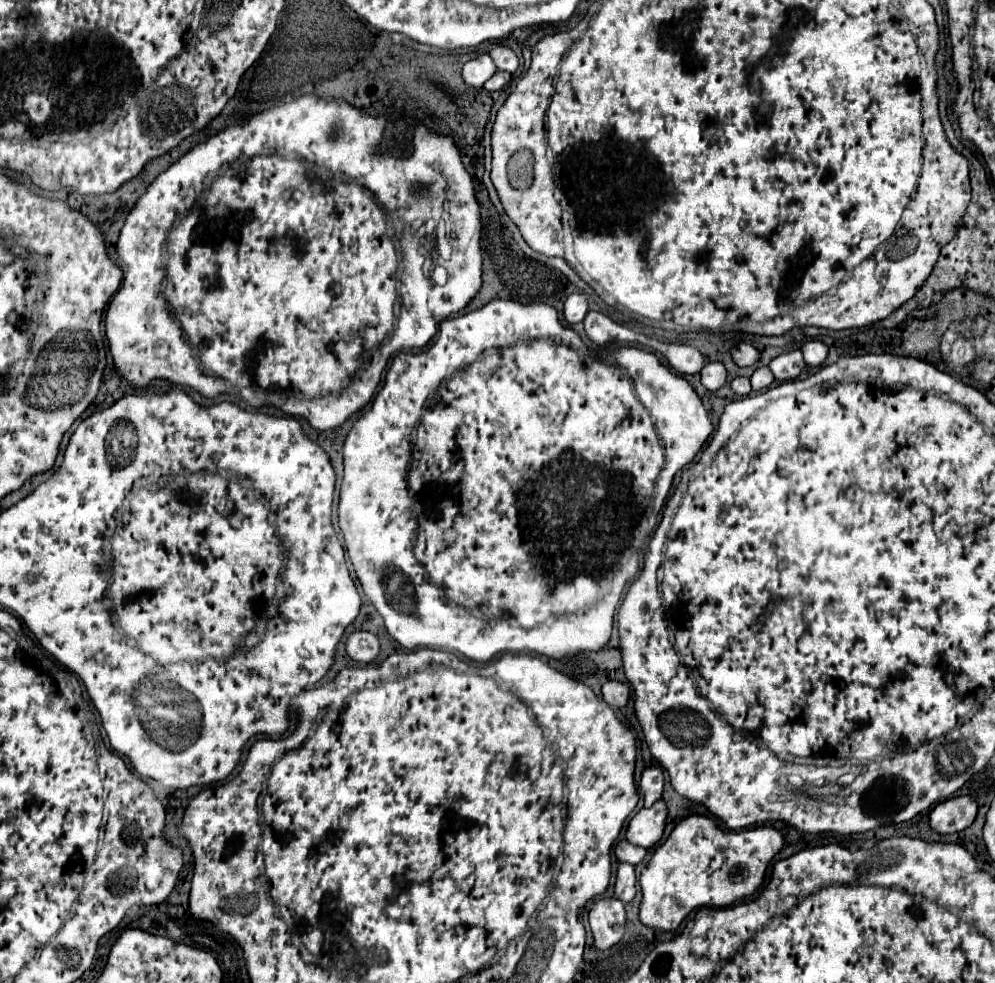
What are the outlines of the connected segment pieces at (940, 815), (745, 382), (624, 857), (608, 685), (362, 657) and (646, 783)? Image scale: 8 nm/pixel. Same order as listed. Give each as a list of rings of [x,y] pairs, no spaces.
[[[958,795],[940,801],[930,813],[930,827],[938,833],[958,833],[976,819],[978,803],[970,795]]]
[[[736,377],[732,383],[730,383],[732,391],[738,393],[738,395],[750,395],[750,379],[748,377]]]
[[[622,839],[622,841],[616,845],[614,853],[616,853],[618,861],[626,861],[626,863],[630,863],[630,865],[638,865],[638,863],[644,859],[646,849],[644,849],[644,847],[638,847],[638,845],[634,845],[634,843],[626,841],[626,839]]]
[[[606,681],[602,685],[602,697],[610,707],[624,707],[630,697],[630,689],[620,681]]]
[[[354,631],[346,641],[346,651],[354,661],[368,665],[380,655],[380,643],[368,631]]]
[[[646,767],[640,777],[640,793],[644,797],[644,807],[650,807],[662,797],[664,771],[660,767]]]

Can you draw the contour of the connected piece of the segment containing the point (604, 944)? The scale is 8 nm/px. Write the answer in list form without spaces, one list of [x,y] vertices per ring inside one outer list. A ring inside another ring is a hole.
[[[616,897],[598,899],[592,903],[588,911],[588,921],[594,935],[594,945],[604,951],[614,943],[618,943],[624,935],[626,927],[624,903]]]

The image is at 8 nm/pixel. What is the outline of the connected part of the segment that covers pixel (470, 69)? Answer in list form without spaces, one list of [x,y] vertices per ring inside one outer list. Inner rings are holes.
[[[488,53],[476,57],[476,59],[470,59],[468,63],[464,63],[462,67],[462,79],[466,81],[466,85],[470,87],[482,87],[492,75],[496,73],[496,65],[492,61],[492,57]]]

